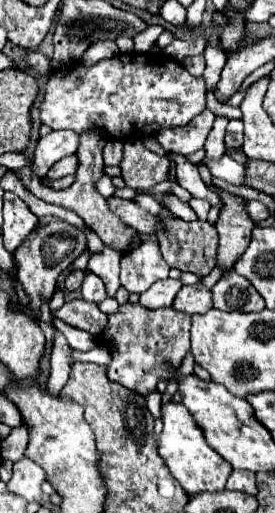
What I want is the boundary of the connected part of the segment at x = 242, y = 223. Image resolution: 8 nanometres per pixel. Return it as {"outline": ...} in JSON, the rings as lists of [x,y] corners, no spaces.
{"outline":[[[217,191],[217,195],[223,199],[223,209],[215,223],[215,227],[219,231],[217,267],[223,273],[227,273],[227,271],[233,271],[233,265],[237,263],[237,259],[243,255],[245,247],[249,245],[253,221],[249,219],[241,197],[227,195],[223,191]]]}

